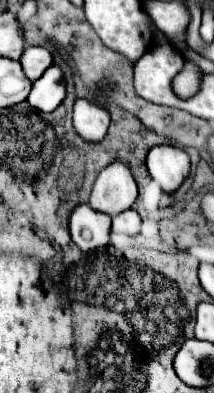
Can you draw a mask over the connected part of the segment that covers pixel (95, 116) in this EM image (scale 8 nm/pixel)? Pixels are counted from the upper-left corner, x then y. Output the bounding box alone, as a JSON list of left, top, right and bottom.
[73,99,109,143]

